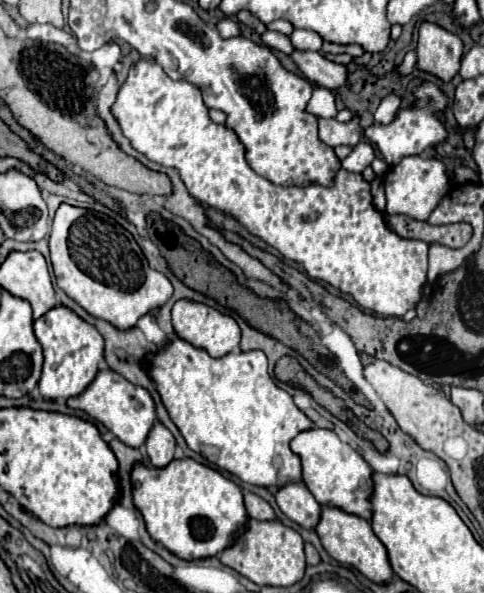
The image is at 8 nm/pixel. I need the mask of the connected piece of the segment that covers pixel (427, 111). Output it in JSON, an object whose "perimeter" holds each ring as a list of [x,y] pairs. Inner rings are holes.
{"perimeter":[[[423,84],[415,90],[415,96],[417,96],[415,106],[413,108],[401,108],[391,124],[387,124],[387,126],[375,126],[373,124],[373,126],[365,128],[365,132],[363,132],[367,140],[371,140],[379,146],[379,150],[385,156],[385,162],[389,166],[399,164],[399,160],[405,156],[421,154],[425,148],[435,146],[437,142],[445,140],[445,136],[447,136],[445,126],[437,118],[437,112],[441,112],[447,106],[445,94],[435,84]]]}

